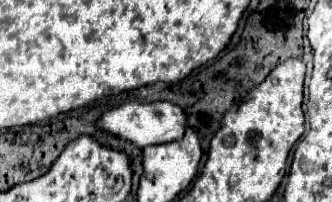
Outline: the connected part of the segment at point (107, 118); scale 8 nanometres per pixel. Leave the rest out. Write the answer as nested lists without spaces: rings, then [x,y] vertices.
[[[130,101],[118,107],[112,107],[100,115],[96,121],[96,127],[122,139],[128,143],[134,143],[136,147],[144,149],[148,145],[158,145],[166,141],[178,141],[184,135],[186,129],[186,117],[182,109],[170,101],[154,101],[154,103],[138,103]]]

